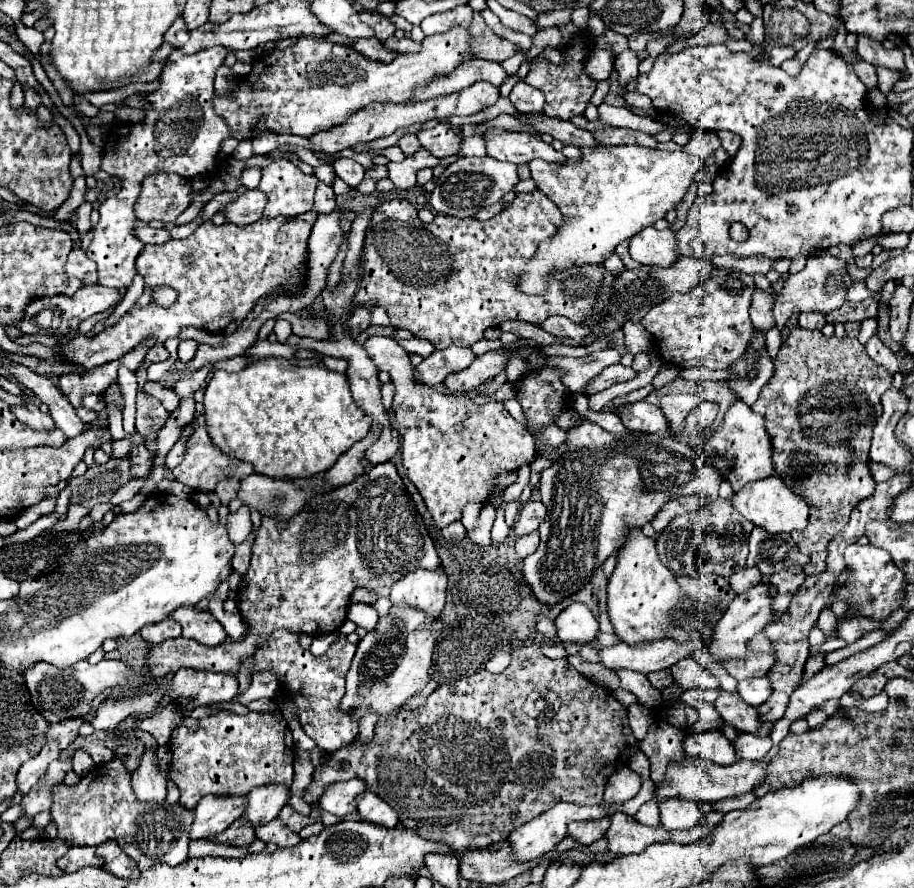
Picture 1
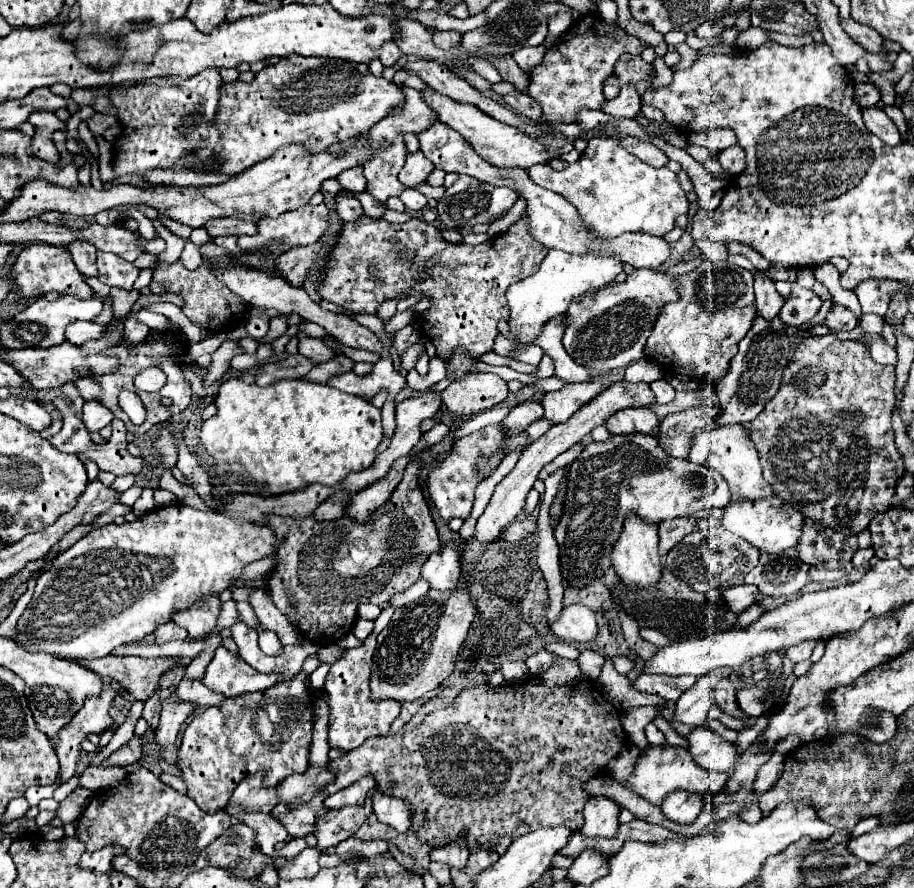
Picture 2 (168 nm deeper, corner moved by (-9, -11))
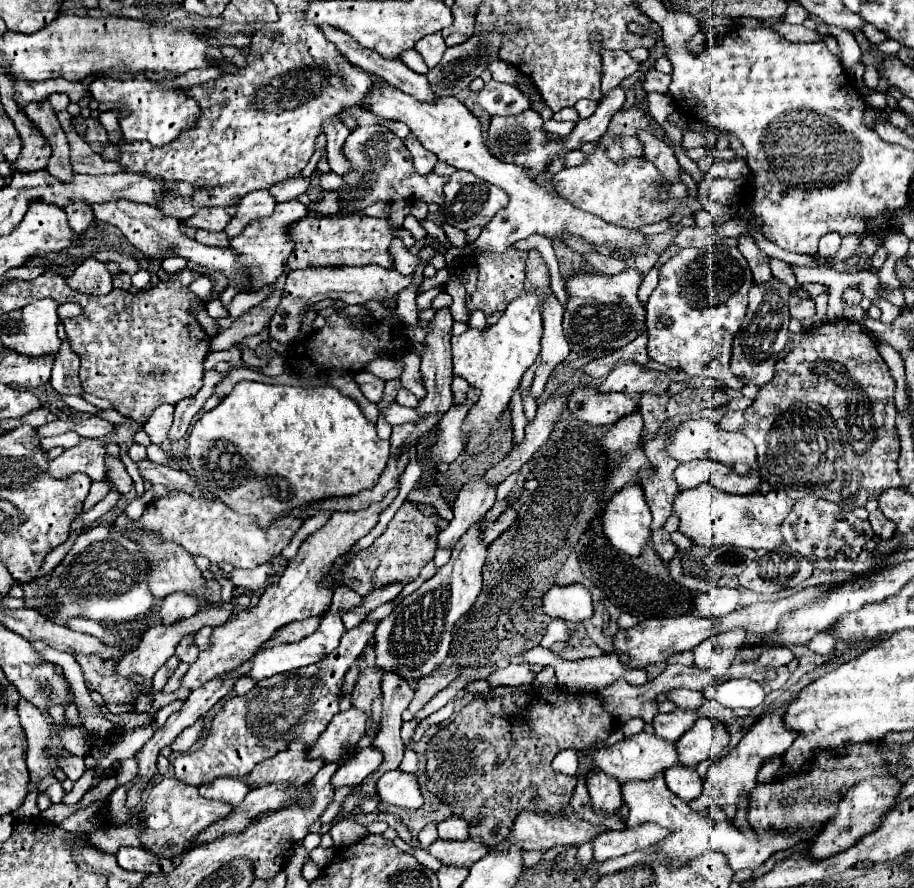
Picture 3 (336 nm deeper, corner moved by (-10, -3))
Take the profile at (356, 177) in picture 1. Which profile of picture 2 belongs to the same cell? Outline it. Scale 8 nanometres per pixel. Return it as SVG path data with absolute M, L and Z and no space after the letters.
M355 166L355 168L349 168L349 170L341 172L339 178L337 178L337 182L339 182L345 190L349 190L349 192L353 192L353 194L365 192L365 188L367 188L367 180L365 180L365 176L363 176L363 168L361 168L361 166Z

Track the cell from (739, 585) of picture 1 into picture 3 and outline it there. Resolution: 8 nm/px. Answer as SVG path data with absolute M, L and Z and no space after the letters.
M710 588L704 594L696 594L694 598L694 616L702 618L714 618L714 616L724 616L732 612L738 606L740 592L736 588Z

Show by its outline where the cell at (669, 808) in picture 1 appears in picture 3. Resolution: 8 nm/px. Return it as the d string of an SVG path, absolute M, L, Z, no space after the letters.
M672 766L664 772L666 778L666 786L682 800L690 802L692 798L700 796L702 792L702 780L698 776L698 772L690 766Z

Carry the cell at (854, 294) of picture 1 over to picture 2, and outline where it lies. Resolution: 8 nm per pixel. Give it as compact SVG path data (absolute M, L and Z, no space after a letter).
M833 306L831 312L825 318L825 326L831 332L839 332L839 330L853 330L857 326L857 316L845 308L845 306Z

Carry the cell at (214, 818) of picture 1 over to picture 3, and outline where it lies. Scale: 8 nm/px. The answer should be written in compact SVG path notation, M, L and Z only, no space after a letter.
M292 740L288 750L278 752L274 758L256 764L256 768L248 774L248 784L252 788L274 784L274 782L292 782L306 784L316 776L316 772L324 766L322 758L308 758L308 750L300 740Z

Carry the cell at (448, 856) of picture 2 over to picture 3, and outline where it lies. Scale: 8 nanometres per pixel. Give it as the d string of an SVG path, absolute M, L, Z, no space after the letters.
M450 816L438 824L438 836L444 840L466 840L468 822L460 816Z

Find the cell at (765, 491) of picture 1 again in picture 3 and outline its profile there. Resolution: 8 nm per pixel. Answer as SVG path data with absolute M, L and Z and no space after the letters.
M702 484L700 488L682 490L676 494L674 516L680 520L678 532L688 536L698 546L742 546L752 550L774 550L782 544L780 524L792 510L792 504L794 500L790 500L784 490L772 490L768 494L728 494L712 488L712 484Z

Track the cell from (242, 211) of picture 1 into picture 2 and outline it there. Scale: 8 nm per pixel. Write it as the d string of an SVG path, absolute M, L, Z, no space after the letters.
M213 218L205 224L209 236L227 236L227 234L255 234L257 224L253 220L241 220L241 218Z

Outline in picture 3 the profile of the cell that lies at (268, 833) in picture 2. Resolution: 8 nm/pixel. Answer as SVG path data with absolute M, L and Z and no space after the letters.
M222 776L222 778L214 780L214 782L208 782L208 784L200 786L198 792L204 798L222 800L222 802L228 802L232 806L238 806L244 800L244 796L248 794L248 786L244 782L240 782L240 780Z

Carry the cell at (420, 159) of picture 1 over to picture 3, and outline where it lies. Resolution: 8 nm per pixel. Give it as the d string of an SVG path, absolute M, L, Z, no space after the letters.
M408 134L408 138L404 140L404 144L406 144L406 148L410 150L410 154L412 154L412 158L414 158L414 168L416 168L416 172L418 172L418 174L428 174L428 172L432 172L434 164L438 162L436 154L428 152L428 150L416 140L416 136L412 136L412 134Z

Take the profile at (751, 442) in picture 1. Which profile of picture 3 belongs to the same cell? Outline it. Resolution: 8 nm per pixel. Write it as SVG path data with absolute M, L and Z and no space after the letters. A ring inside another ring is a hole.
M708 419L686 420L666 440L666 450L678 462L690 462L690 460L700 460L700 458L710 458L710 460L720 460L720 462L734 464L736 472L746 472L748 468L758 468L758 464L756 464L756 448L746 438L740 432L722 430L717 423L711 422ZM734 438L740 438L740 440L736 442ZM722 456L724 456L724 460L722 460Z

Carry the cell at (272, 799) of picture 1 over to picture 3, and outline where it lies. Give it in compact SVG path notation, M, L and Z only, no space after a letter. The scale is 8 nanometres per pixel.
M348 708L346 712L338 712L328 728L320 734L320 740L308 752L310 758L324 758L326 762L340 762L344 758L346 742L356 744L366 732L368 716L358 708Z

